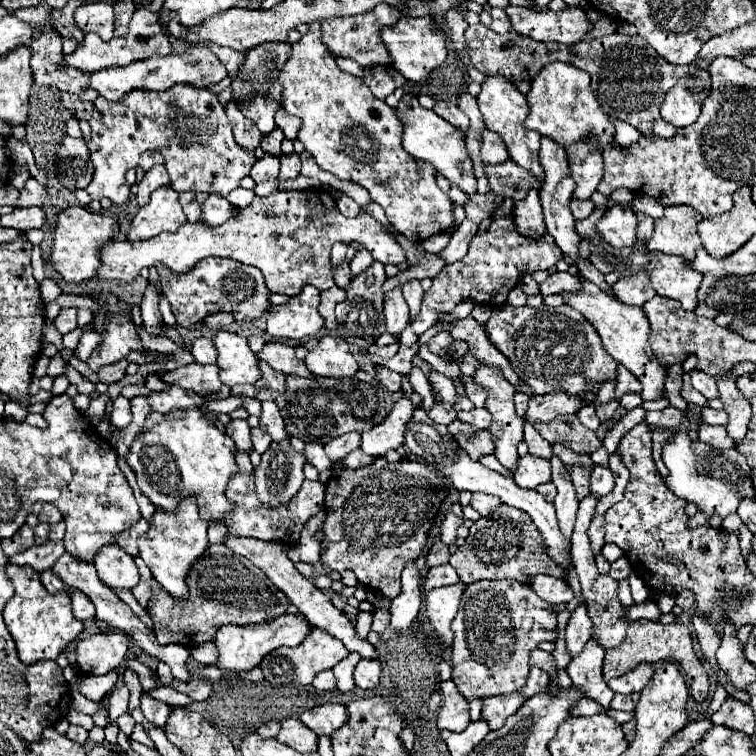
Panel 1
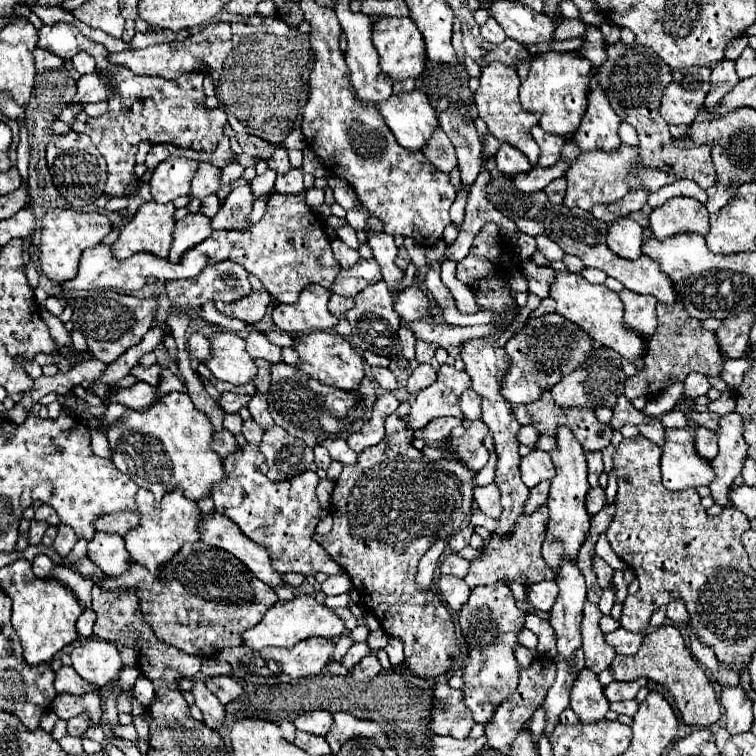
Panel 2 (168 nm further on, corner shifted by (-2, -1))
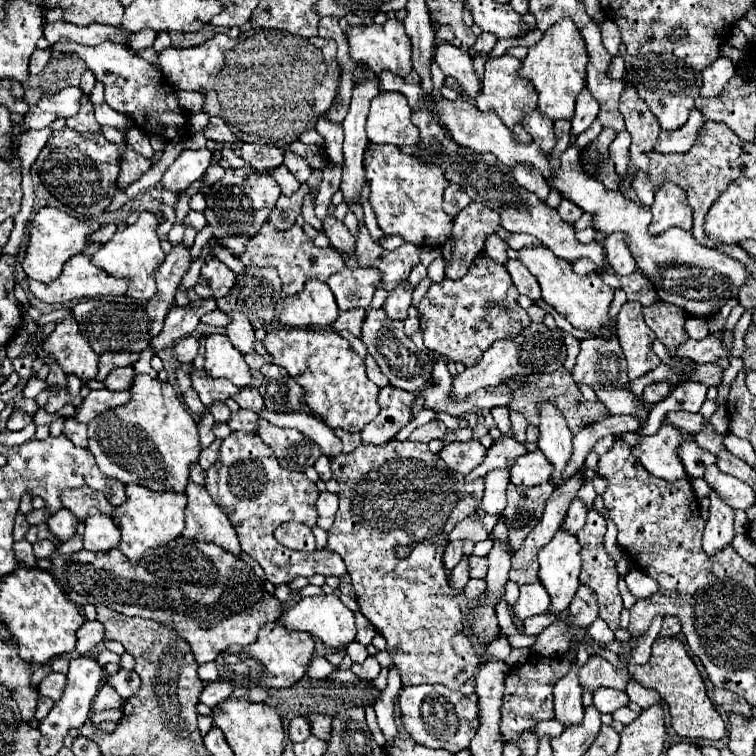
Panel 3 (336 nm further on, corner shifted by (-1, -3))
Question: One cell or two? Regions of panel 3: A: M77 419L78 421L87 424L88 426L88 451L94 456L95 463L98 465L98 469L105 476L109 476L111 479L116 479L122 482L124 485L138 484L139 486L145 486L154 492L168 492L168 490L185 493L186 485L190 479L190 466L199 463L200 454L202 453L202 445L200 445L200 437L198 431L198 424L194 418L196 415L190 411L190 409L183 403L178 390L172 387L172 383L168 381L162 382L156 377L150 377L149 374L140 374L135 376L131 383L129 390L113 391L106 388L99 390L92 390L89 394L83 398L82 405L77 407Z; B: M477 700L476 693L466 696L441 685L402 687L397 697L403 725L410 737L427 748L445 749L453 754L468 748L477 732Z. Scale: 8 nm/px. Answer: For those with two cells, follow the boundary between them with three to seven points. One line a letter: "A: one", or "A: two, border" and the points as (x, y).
A: two, border (129, 390), (130, 398), (125, 403), (107, 409), (87, 424)
B: one

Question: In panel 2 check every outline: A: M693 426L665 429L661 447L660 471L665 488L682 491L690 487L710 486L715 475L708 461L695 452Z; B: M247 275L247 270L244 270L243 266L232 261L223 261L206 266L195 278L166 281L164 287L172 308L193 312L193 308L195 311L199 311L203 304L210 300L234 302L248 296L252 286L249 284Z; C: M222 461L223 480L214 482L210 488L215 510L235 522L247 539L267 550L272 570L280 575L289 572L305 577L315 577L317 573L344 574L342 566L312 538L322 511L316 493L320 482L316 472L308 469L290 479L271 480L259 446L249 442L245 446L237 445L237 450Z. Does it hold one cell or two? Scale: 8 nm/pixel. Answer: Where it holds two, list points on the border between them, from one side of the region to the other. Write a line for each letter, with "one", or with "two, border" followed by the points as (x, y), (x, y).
A: one
B: one
C: one

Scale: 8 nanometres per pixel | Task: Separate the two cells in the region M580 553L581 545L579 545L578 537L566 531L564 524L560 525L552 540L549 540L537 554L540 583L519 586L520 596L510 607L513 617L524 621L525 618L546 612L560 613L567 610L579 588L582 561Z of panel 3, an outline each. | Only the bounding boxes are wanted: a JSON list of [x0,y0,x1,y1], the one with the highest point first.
[[538,524,582,613],[510,583,551,621]]

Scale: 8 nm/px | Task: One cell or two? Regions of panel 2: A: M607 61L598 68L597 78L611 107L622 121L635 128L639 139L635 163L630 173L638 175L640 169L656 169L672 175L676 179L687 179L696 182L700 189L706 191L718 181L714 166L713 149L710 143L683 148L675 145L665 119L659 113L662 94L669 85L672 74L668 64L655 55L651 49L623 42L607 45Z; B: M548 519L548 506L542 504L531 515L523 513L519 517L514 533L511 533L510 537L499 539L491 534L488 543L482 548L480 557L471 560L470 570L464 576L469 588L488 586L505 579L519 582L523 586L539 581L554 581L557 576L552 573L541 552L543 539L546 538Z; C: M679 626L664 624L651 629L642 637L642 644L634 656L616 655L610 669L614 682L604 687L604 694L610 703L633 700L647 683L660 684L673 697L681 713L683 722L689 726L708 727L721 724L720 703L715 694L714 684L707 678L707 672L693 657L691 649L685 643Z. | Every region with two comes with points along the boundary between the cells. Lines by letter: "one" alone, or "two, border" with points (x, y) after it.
A: one
B: one
C: two, border (614, 681), (630, 681), (636, 677), (644, 677), (648, 681)

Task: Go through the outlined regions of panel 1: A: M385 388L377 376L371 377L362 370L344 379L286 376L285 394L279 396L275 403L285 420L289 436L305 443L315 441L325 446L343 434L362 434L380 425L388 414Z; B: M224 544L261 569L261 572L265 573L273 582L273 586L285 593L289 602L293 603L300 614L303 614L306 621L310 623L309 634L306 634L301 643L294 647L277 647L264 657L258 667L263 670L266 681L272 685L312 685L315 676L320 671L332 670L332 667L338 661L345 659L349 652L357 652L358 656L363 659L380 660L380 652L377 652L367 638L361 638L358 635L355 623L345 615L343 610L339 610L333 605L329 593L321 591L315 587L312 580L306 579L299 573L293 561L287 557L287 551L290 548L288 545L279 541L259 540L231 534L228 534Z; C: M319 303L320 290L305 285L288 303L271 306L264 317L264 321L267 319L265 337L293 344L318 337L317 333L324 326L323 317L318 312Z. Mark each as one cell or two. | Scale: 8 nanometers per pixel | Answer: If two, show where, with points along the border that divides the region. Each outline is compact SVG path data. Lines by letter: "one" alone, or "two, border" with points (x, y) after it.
A: one
B: two, border (310, 626), (314, 625), (332, 634), (350, 651)
C: one

